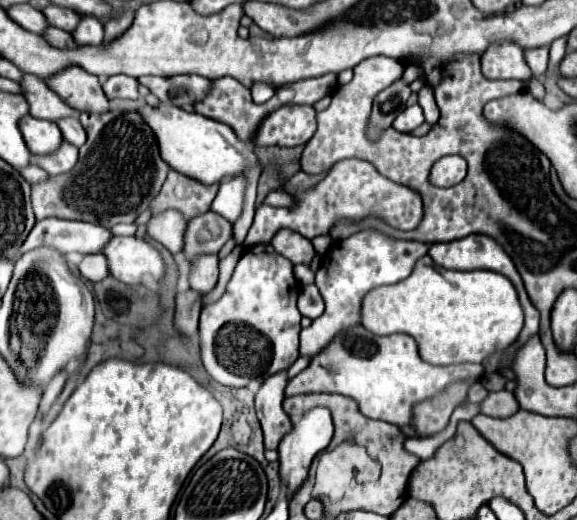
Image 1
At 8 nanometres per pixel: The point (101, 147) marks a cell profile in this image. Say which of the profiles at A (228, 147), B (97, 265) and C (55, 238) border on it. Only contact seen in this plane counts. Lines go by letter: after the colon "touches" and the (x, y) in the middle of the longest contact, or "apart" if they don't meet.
A: touches (156, 141)
B: apart
C: touches (77, 220)

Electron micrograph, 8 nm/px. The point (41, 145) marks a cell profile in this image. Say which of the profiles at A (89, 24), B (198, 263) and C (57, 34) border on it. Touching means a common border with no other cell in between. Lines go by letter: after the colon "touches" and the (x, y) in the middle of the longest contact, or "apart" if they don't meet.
A: apart
B: apart
C: apart

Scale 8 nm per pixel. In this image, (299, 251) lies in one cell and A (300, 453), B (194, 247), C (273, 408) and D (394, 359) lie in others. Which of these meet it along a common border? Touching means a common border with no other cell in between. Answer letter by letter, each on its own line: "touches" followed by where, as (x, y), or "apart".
A: apart
B: apart
C: apart
D: apart

